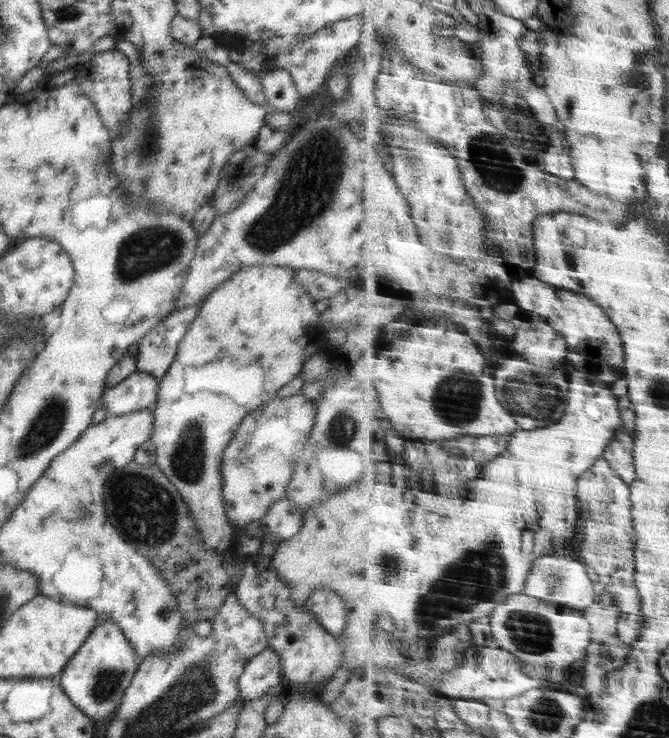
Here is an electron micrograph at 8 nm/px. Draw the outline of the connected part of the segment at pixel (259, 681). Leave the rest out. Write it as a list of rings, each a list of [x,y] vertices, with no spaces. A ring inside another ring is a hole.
[[[268,646],[245,664],[244,672],[242,672],[238,681],[239,698],[241,698],[242,702],[245,702],[269,696],[270,690],[274,688],[281,679],[282,667],[280,657],[272,647]]]

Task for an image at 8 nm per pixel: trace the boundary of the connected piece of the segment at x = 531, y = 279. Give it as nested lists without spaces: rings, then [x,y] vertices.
[[[522,274],[518,278],[520,278],[518,282],[514,280],[513,296],[518,296],[524,314],[535,312],[544,317],[548,324],[557,328],[562,336],[566,336],[566,340],[570,340],[572,352],[584,346],[589,346],[598,354],[606,350],[606,356],[602,355],[604,362],[624,370],[624,374],[627,374],[625,340],[617,324],[601,304],[580,292],[574,292],[556,284],[548,284],[533,274]]]

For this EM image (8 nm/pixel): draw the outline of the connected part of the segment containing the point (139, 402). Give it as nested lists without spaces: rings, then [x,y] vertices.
[[[146,372],[130,374],[114,388],[108,388],[102,394],[108,416],[124,416],[132,412],[154,408],[158,399],[160,382]]]

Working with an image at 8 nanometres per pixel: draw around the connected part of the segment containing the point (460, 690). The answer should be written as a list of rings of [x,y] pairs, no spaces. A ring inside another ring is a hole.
[[[481,648],[481,656],[478,660],[467,655],[463,666],[447,672],[442,677],[441,688],[444,694],[453,699],[476,699],[485,700],[490,698],[512,698],[532,689],[544,686],[544,680],[534,679],[524,672],[524,664],[512,652],[504,648]]]

